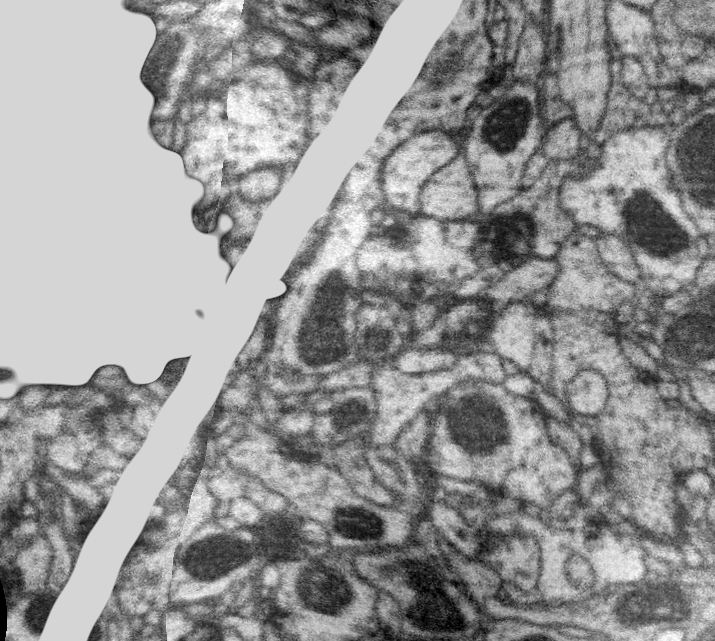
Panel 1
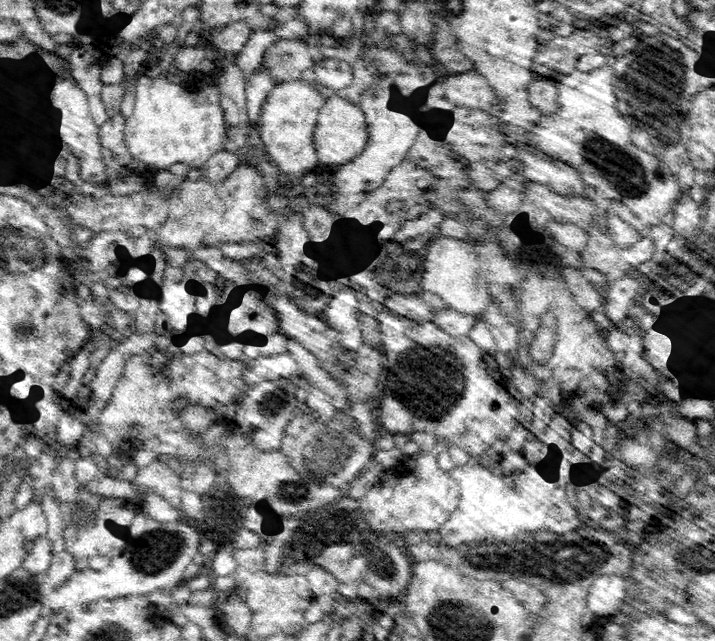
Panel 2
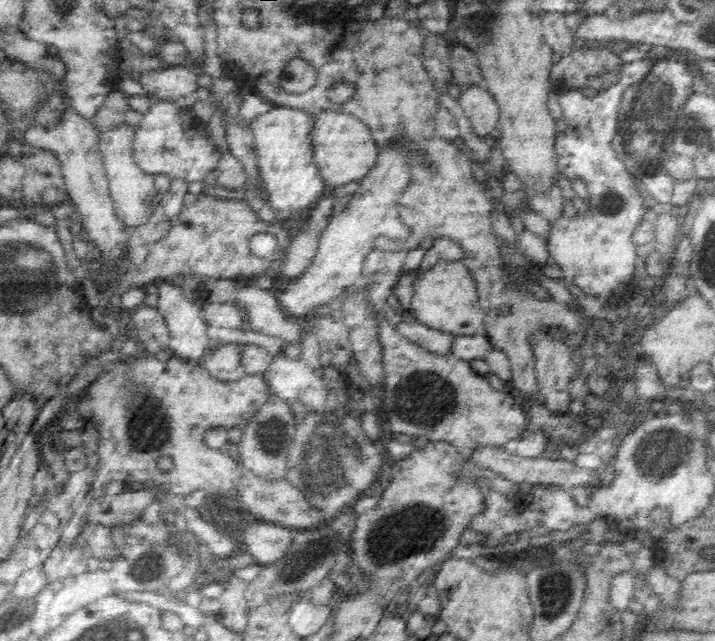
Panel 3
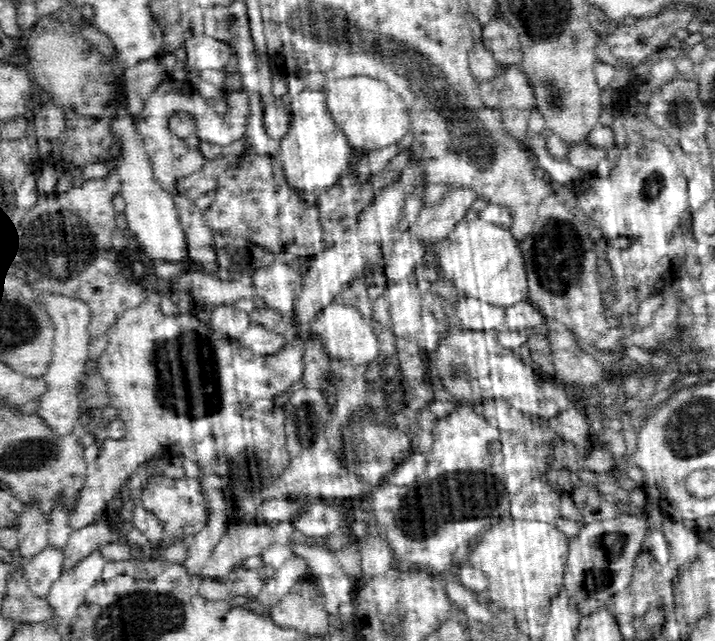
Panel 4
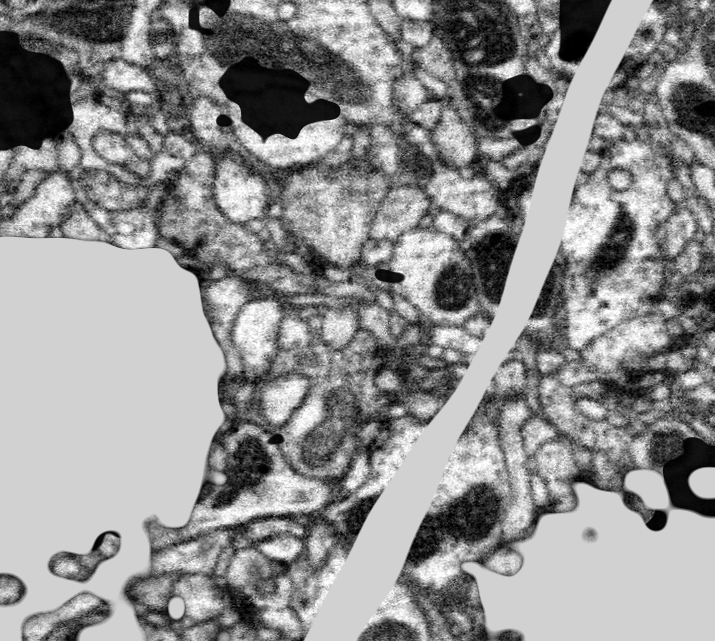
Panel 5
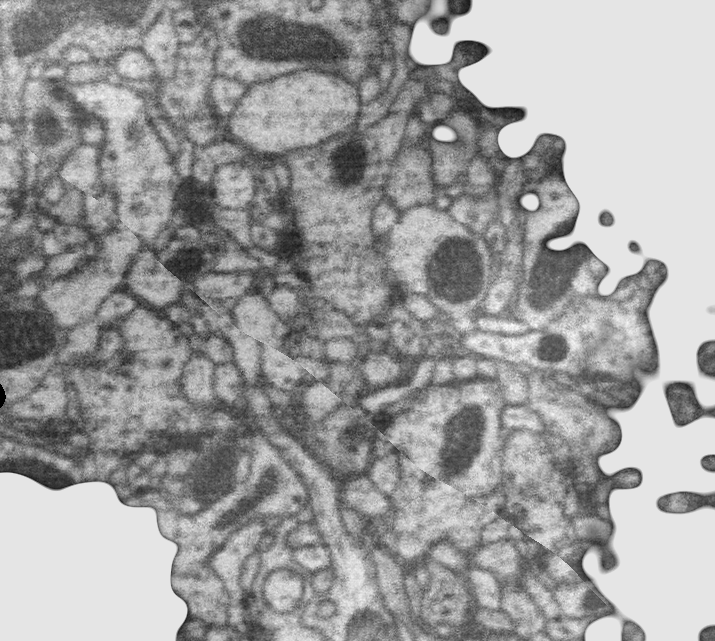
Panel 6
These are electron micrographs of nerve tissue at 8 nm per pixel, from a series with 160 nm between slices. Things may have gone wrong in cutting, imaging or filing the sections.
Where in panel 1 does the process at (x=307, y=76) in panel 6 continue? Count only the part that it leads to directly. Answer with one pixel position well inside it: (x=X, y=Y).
(x=448, y=196)

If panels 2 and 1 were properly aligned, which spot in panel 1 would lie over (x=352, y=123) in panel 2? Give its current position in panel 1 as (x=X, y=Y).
(x=456, y=182)

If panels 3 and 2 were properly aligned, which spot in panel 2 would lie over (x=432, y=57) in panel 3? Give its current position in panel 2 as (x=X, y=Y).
(x=419, y=51)

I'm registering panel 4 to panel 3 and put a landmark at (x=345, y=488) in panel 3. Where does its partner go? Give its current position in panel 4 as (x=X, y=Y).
(x=380, y=457)

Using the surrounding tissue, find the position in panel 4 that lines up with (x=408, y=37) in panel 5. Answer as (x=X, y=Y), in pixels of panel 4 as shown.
(x=477, y=24)

